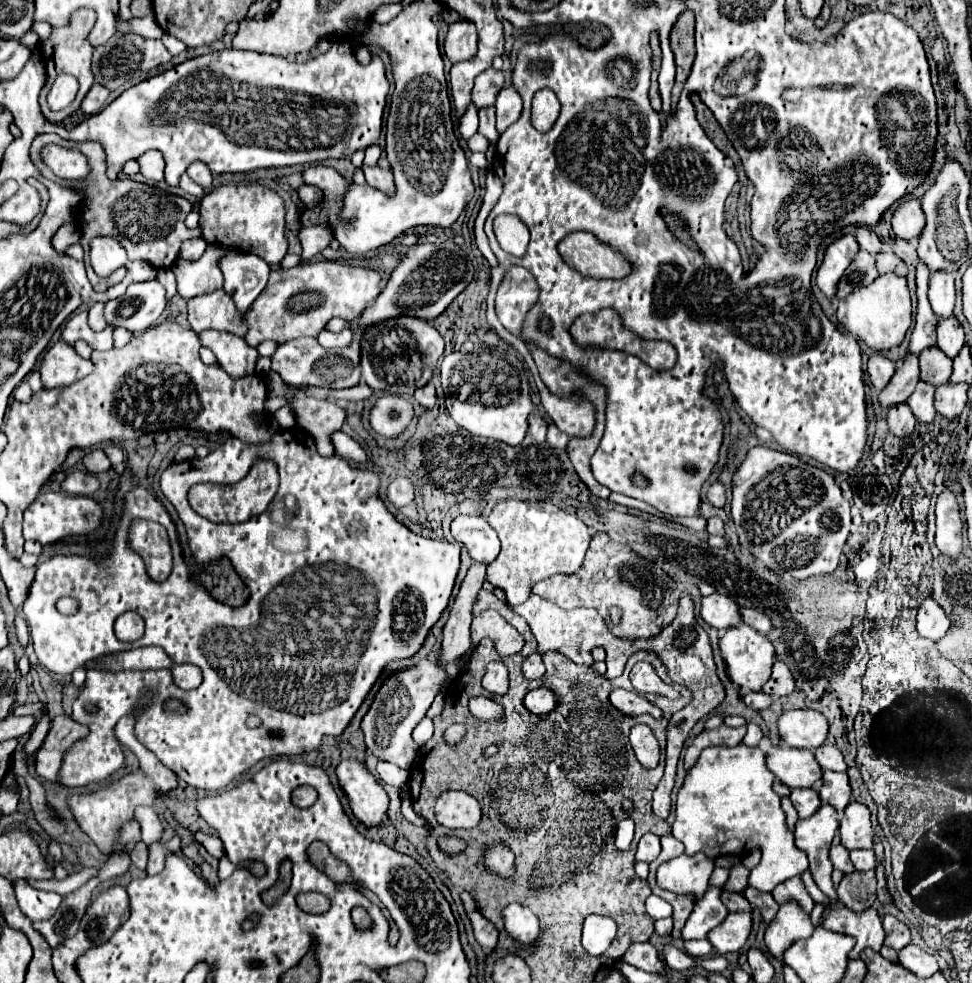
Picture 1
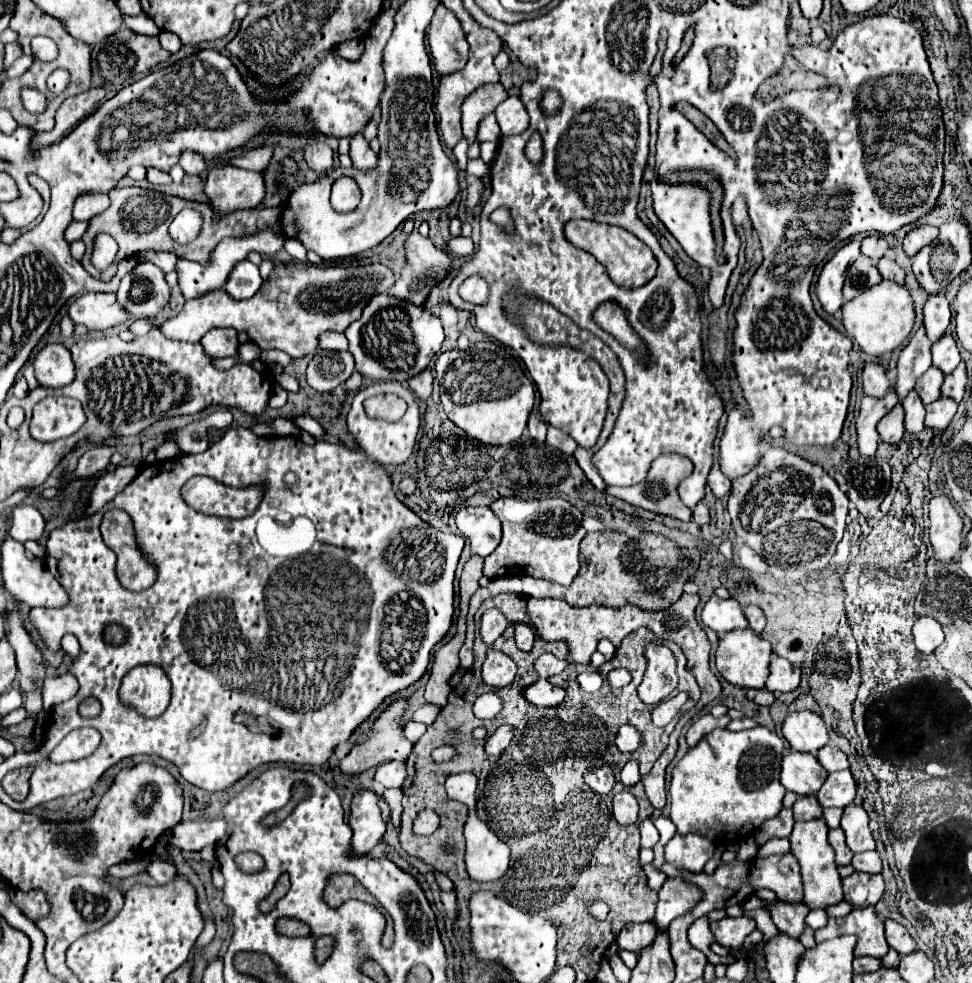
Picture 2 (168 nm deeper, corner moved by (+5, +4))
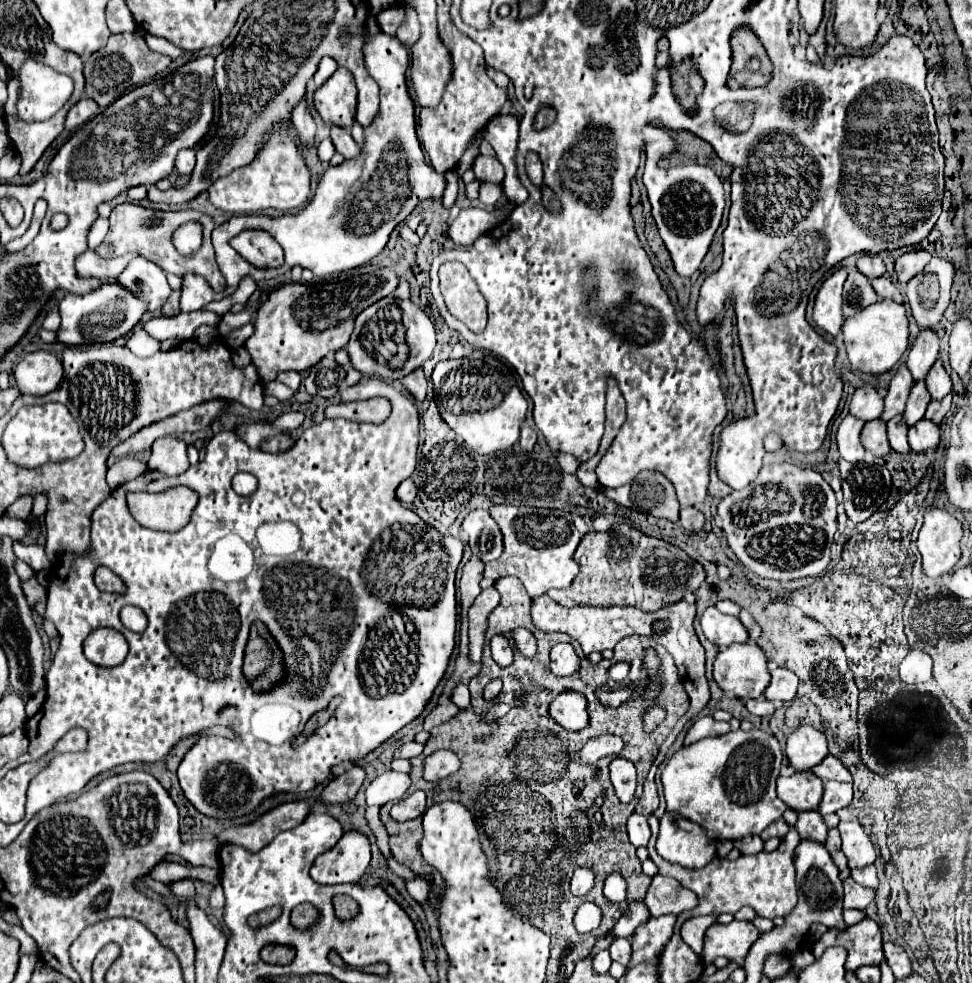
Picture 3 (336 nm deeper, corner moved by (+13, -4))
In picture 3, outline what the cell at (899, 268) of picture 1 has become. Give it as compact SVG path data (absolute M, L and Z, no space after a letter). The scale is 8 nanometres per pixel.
M888 277L874 279L874 281L872 281L872 287L876 289L876 293L878 293L880 299L892 299L892 301L896 301L896 303L904 303L902 293L896 289L896 285L894 285Z

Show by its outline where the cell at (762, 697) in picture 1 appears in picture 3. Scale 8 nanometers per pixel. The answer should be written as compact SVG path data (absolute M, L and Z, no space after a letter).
M758 697L758 699L748 699L746 701L746 709L752 713L752 715L760 715L760 717L770 717L774 711L776 711L776 707L774 707L774 703L772 701L768 701L768 699L764 699L764 697Z

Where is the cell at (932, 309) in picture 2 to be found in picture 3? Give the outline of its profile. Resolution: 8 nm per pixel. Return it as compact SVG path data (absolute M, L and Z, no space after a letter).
M920 331L918 339L914 341L906 365L914 381L926 379L930 367L938 359L938 337L934 331Z

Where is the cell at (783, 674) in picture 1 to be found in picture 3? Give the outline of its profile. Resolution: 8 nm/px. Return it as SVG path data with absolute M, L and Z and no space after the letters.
M790 669L772 671L772 681L764 691L764 697L770 701L792 701L796 695L798 677Z

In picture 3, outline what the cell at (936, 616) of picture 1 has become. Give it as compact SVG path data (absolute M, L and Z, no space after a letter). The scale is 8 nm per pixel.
M912 649L900 663L900 681L906 685L932 681L932 659L924 651Z

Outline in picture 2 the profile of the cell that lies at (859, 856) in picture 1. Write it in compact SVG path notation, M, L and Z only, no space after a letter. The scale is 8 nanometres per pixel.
M864 851L864 853L856 853L852 857L852 867L856 871L866 871L866 873L880 873L882 871L882 863L876 851Z

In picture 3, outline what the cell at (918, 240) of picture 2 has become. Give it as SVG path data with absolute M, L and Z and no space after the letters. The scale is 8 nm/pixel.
M924 249L908 251L902 257L898 257L896 259L896 273L898 273L900 285L906 285L912 277L916 277L928 265L928 259L932 259L932 255Z

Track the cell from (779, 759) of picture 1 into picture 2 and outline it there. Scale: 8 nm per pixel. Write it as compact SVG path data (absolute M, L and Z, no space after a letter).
M788 751L782 757L782 773L780 783L794 791L796 795L814 795L822 787L826 779L824 767L818 763L818 759L812 753L800 753L800 751Z

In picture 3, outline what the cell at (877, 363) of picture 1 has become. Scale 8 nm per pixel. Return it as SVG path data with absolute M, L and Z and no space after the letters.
M864 385L864 387L856 389L856 393L854 393L854 397L850 401L850 413L862 421L878 419L882 415L882 397L878 395L878 391L874 387Z

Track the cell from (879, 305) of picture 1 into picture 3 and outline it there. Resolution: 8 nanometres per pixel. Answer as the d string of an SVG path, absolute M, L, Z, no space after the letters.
M890 299L878 301L872 307L866 307L864 311L846 319L842 333L844 333L844 345L846 345L852 367L862 373L882 375L882 373L890 371L900 361L904 351L908 349L910 331L908 331L906 309L904 309L904 305L890 301Z

